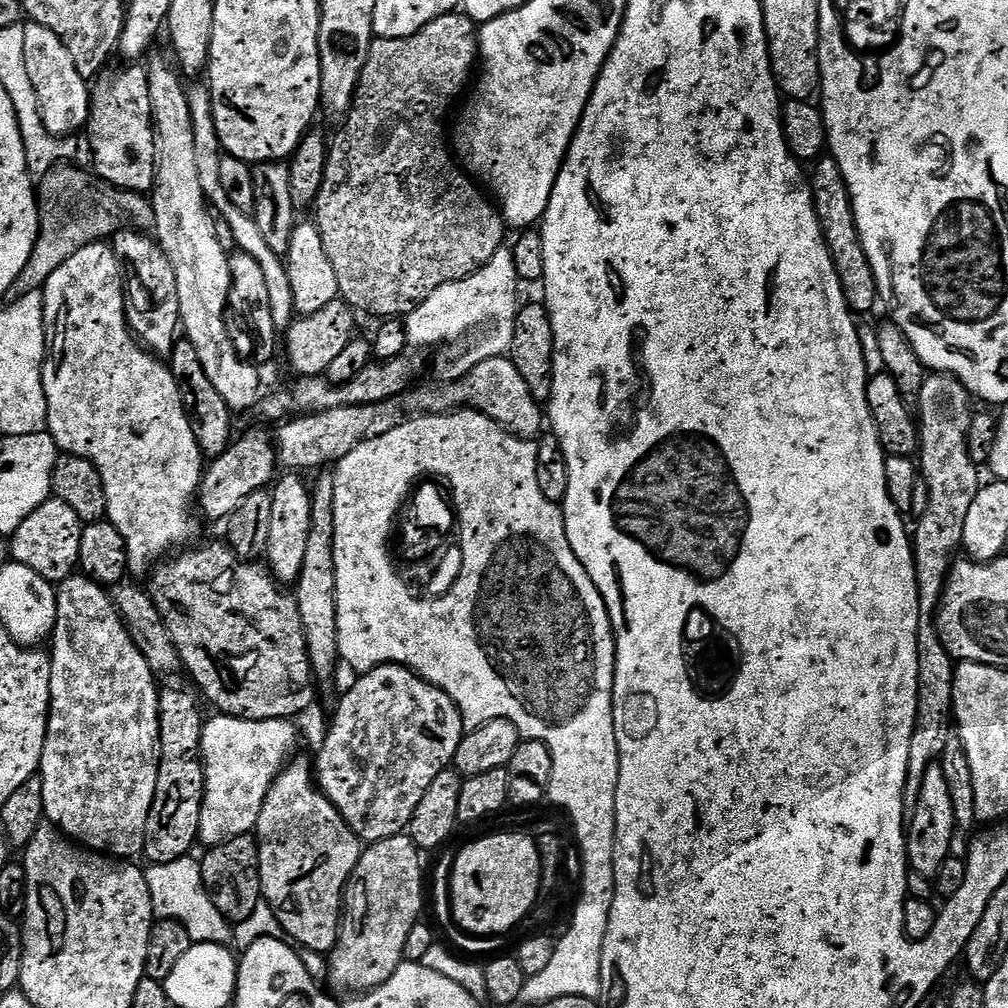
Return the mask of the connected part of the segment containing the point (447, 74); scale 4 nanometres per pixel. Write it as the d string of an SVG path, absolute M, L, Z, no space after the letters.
M459 11L447 12L413 36L397 40L373 39L372 49L368 51L368 61L360 76L360 86L356 98L353 100L352 108L347 116L343 117L344 129L340 132L340 141L334 146L332 144L327 153L324 180L321 182L320 192L317 193L314 201L314 209L316 208L314 220L318 225L320 235L324 237L324 249L328 251L330 262L338 274L340 296L344 303L357 313L369 312L372 316L380 316L379 318L403 317L419 306L428 295L433 294L438 286L474 275L484 264L491 262L495 252L505 243L506 225L497 205L477 187L473 177L469 176L457 163L449 145L448 148L444 145L444 115L447 114L452 99L463 90L464 83L467 82L468 75L471 74L475 64L477 67L478 25L475 20Z

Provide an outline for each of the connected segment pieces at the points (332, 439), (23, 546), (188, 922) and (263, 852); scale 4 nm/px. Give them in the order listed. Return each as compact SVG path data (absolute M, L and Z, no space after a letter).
M382 400L377 404L366 404L360 406L342 406L338 410L326 410L325 412L313 412L311 416L298 416L289 419L279 425L280 433L275 433L274 443L276 455L279 463L284 464L288 470L304 470L300 468L318 468L317 470L327 469L327 464L335 465L343 460L346 454L350 454L364 440L372 440L375 436L386 434L394 430L401 420L405 419L406 412L400 409L401 401Z
M49 498L10 537L12 560L36 570L42 578L59 582L73 575L80 562L80 533L82 523L66 500Z
M185 858L169 864L152 864L146 875L152 894L152 911L157 917L168 917L184 924L194 942L227 945L233 939L233 925L216 908L195 859L192 861L192 858Z
M295 760L273 784L262 806L262 814L258 814L254 832L260 846L260 890L263 899L272 907L275 923L281 924L301 949L328 954L340 940L344 891L360 864L362 841L320 791L311 766L304 760Z

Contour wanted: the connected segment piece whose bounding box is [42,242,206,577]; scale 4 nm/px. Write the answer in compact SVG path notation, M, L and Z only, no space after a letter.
M111 243L91 244L78 250L78 254L74 254L74 258L66 258L66 262L62 262L62 266L58 266L58 270L54 270L54 274L50 274L42 291L44 293L44 319L50 325L51 332L50 355L44 365L44 388L48 392L47 431L52 433L57 449L61 453L88 459L100 471L104 480L105 496L108 499L107 519L122 534L126 542L128 571L133 577L135 575L147 577L153 565L163 561L171 553L168 552L171 548L180 550L191 545L195 541L192 539L200 532L201 517L194 511L194 505L198 500L200 481L203 480L206 471L206 459L196 440L193 417L184 406L180 384L172 373L172 369L163 359L157 358L153 353L141 347L136 337L132 335L132 329L128 326L126 307L126 269L121 264L120 257L116 255L115 247Z

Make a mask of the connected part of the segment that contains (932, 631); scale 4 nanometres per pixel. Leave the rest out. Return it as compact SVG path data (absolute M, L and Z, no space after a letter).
M932 372L925 375L918 397L920 416L918 414L919 449L918 468L922 473L922 480L928 483L928 509L920 520L920 533L915 533L912 553L916 559L916 577L920 591L920 629L918 630L918 718L916 719L914 738L911 739L910 766L907 772L906 790L904 791L904 820L908 823L913 820L918 806L918 796L921 794L922 782L928 769L939 759L946 746L948 734L954 724L952 704L954 702L954 674L956 664L952 655L940 637L936 628L936 614L940 611L940 598L944 594L944 587L948 581L948 571L952 569L963 542L963 527L966 523L966 514L974 503L982 479L981 469L972 460L969 448L969 432L974 423L974 397L968 387L958 378L948 375L947 372Z

